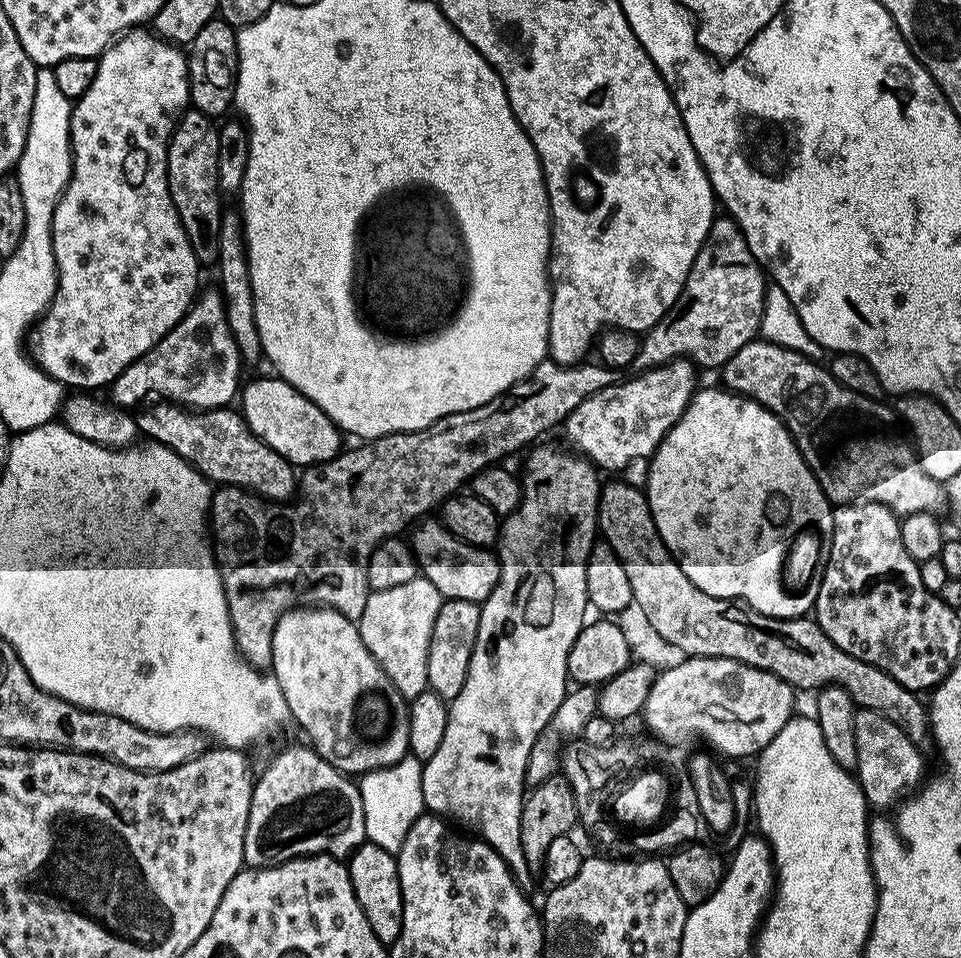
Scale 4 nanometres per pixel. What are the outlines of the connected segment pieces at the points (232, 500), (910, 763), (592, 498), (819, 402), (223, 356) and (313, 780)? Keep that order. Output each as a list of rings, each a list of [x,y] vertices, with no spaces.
[[[545,358],[538,366],[534,366],[534,370],[529,376],[522,378],[514,386],[510,386],[498,398],[494,398],[474,410],[459,412],[458,414],[446,414],[442,418],[438,418],[438,422],[434,422],[422,430],[395,432],[389,436],[379,436],[376,440],[361,443],[359,445],[361,448],[352,448],[349,452],[348,449],[341,451],[335,460],[328,460],[324,464],[313,464],[305,467],[298,480],[298,491],[295,493],[294,502],[269,502],[264,497],[258,496],[255,492],[246,488],[217,487],[212,494],[212,506],[210,509],[210,543],[214,549],[216,563],[220,566],[220,577],[222,578],[222,586],[224,587],[226,602],[228,603],[232,633],[236,639],[236,648],[240,651],[240,655],[256,668],[261,670],[267,669],[272,663],[272,631],[274,626],[278,622],[278,618],[292,608],[301,606],[333,608],[335,612],[340,612],[348,620],[353,622],[359,621],[362,610],[366,610],[366,598],[370,591],[368,586],[370,554],[374,554],[377,546],[383,540],[399,537],[403,533],[400,531],[408,523],[411,525],[413,522],[427,517],[431,513],[428,512],[431,508],[439,509],[449,496],[461,491],[460,484],[467,485],[472,477],[477,476],[483,468],[499,465],[503,461],[500,460],[503,456],[508,456],[511,452],[518,451],[519,448],[525,447],[524,449],[527,449],[529,446],[535,445],[539,441],[536,439],[539,436],[546,435],[555,424],[556,427],[563,425],[564,419],[575,408],[582,406],[582,402],[586,402],[586,398],[590,398],[590,394],[598,394],[598,390],[606,390],[606,386],[616,383],[618,376],[613,369],[606,368],[599,362],[588,363],[581,362],[567,365],[560,364],[557,360],[551,358]]]
[[[859,709],[854,718],[854,738],[858,742],[858,766],[854,775],[860,781],[860,789],[864,791],[864,799],[873,809],[888,807],[891,809],[901,797],[911,793],[925,779],[925,757],[920,749],[914,746],[914,742],[910,742],[910,738],[906,738],[906,734],[902,734],[902,730],[898,730],[898,726],[894,726],[894,722],[890,722],[890,718],[878,714],[874,710]]]
[[[533,447],[527,453],[519,508],[511,516],[503,517],[500,525],[500,580],[480,604],[478,638],[474,642],[468,677],[460,693],[449,703],[442,746],[438,746],[434,758],[423,761],[422,774],[425,809],[457,825],[465,824],[460,826],[498,850],[513,878],[525,890],[531,889],[534,874],[528,868],[526,854],[522,854],[520,837],[520,819],[526,795],[524,775],[538,734],[542,734],[550,718],[554,718],[554,710],[562,706],[562,698],[570,688],[570,646],[574,646],[574,638],[578,638],[584,628],[584,615],[590,612],[586,566],[592,545],[598,540],[602,487],[602,480],[596,477],[598,472],[591,460],[572,450],[555,452],[552,448],[540,447]]]
[[[757,338],[742,346],[734,358],[724,363],[722,375],[722,384],[727,391],[758,401],[787,426],[806,466],[820,483],[824,497],[833,505],[881,504],[901,518],[919,512],[939,513],[940,507],[945,507],[945,485],[926,474],[915,443],[902,427],[897,413],[880,400],[871,400],[862,394],[854,394],[854,390],[843,388],[823,363]]]
[[[216,290],[201,291],[187,314],[145,356],[139,356],[112,381],[110,400],[125,410],[135,409],[147,396],[167,398],[193,410],[223,408],[237,399],[242,384],[240,368],[240,351],[226,322],[223,296]]]
[[[288,748],[280,752],[264,768],[264,773],[255,777],[252,785],[250,818],[246,822],[244,839],[244,863],[247,867],[273,868],[282,862],[290,862],[299,856],[327,854],[337,858],[351,857],[352,853],[365,843],[366,818],[362,814],[362,798],[355,779],[340,772],[326,762],[316,749]]]

